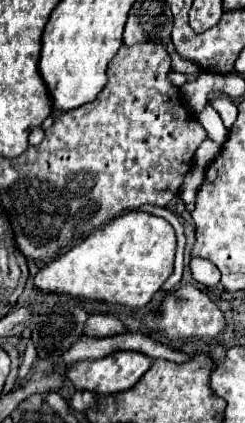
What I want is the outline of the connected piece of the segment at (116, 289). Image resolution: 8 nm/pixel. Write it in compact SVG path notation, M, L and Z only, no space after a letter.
M130 211L90 233L82 243L52 263L46 263L38 271L34 285L42 291L144 307L172 275L174 253L176 233L166 219L144 211Z

